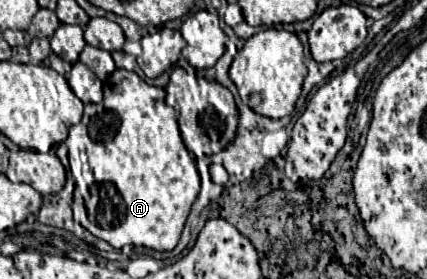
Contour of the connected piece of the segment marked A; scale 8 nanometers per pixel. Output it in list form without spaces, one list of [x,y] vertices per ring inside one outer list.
[[[116,69],[106,81],[104,81],[104,101],[102,101],[102,109],[100,105],[86,105],[86,111],[84,111],[84,117],[78,125],[70,127],[68,131],[68,139],[66,139],[66,145],[68,145],[68,159],[70,159],[70,171],[72,171],[72,177],[76,181],[76,189],[78,193],[82,195],[84,199],[84,207],[86,207],[86,217],[88,217],[88,225],[86,229],[96,235],[98,239],[104,239],[108,241],[112,247],[120,249],[124,245],[142,245],[142,247],[150,247],[150,249],[156,249],[156,251],[172,251],[180,239],[180,233],[184,229],[184,223],[186,223],[186,217],[190,213],[190,207],[196,199],[200,191],[200,175],[198,169],[196,169],[196,163],[192,161],[188,149],[184,147],[182,143],[182,137],[180,137],[180,129],[178,129],[178,113],[166,105],[166,91],[160,89],[160,87],[154,87],[154,85],[148,85],[146,81],[142,81],[134,71],[126,71],[126,69]]]

